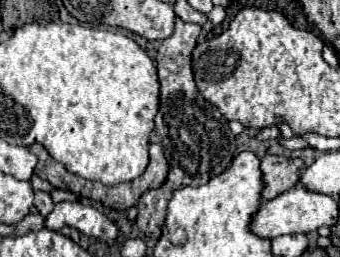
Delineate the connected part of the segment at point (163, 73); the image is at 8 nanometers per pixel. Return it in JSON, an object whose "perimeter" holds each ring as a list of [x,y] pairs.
{"perimeter":[[[177,17],[175,31],[161,43],[155,59],[159,81],[161,81],[161,107],[155,117],[155,129],[149,141],[159,143],[163,147],[165,157],[169,161],[169,175],[159,189],[145,191],[137,203],[137,211],[139,211],[137,227],[151,239],[161,237],[167,203],[173,197],[173,193],[187,185],[191,187],[205,185],[211,177],[223,173],[237,153],[235,135],[231,133],[227,119],[223,119],[221,113],[207,113],[207,109],[203,109],[197,97],[199,93],[191,71],[191,51],[195,49],[199,33],[201,33],[199,25],[179,21]]]}

